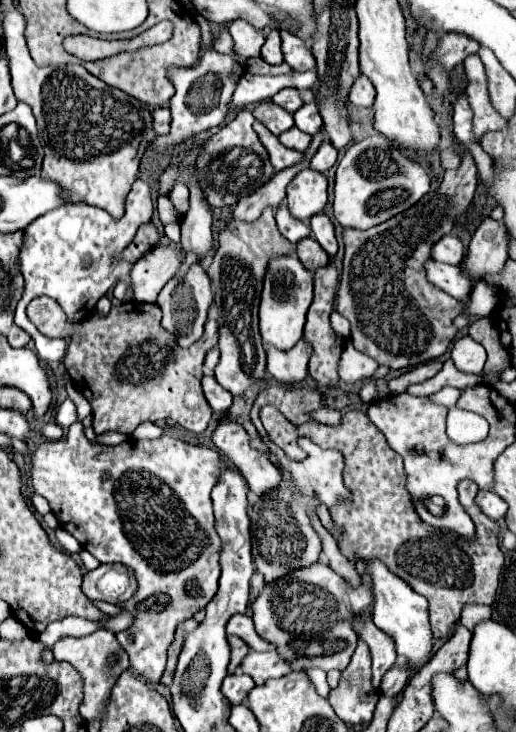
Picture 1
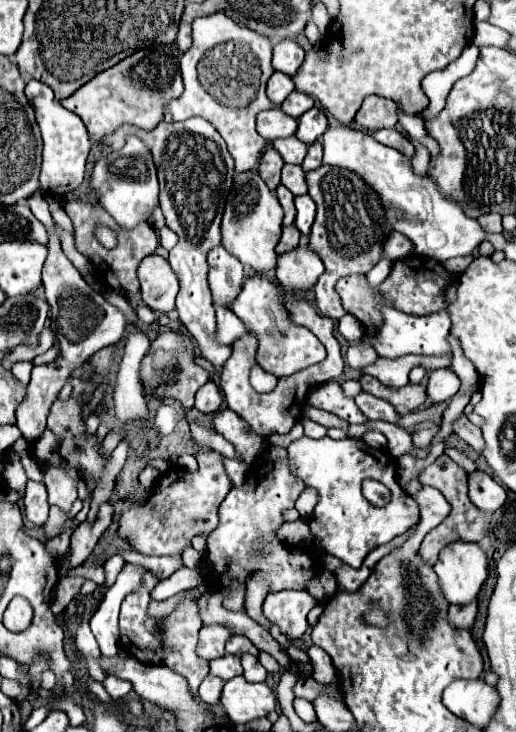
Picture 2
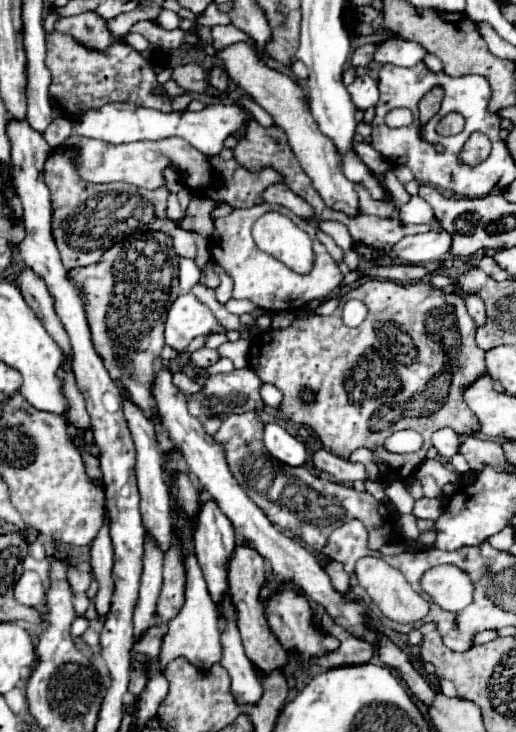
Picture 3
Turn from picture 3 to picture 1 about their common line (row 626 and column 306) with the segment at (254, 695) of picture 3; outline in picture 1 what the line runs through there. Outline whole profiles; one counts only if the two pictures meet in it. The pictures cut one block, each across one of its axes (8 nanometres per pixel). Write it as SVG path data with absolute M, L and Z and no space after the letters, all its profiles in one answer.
M280 206L276 210L276 222L278 222L278 228L280 228L280 234L284 238L288 238L292 244L300 242L302 238L308 238L310 236L310 226L302 220L296 220L286 206Z

